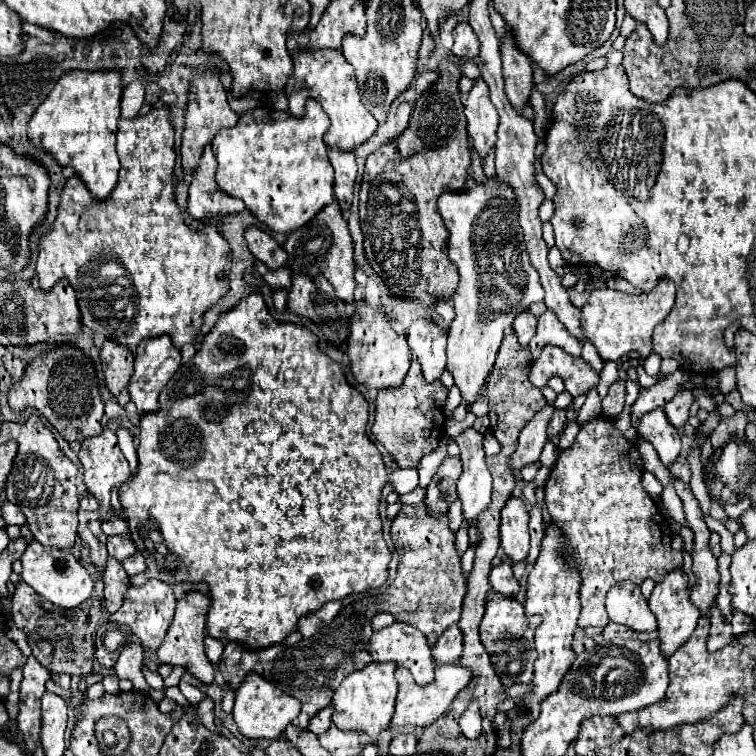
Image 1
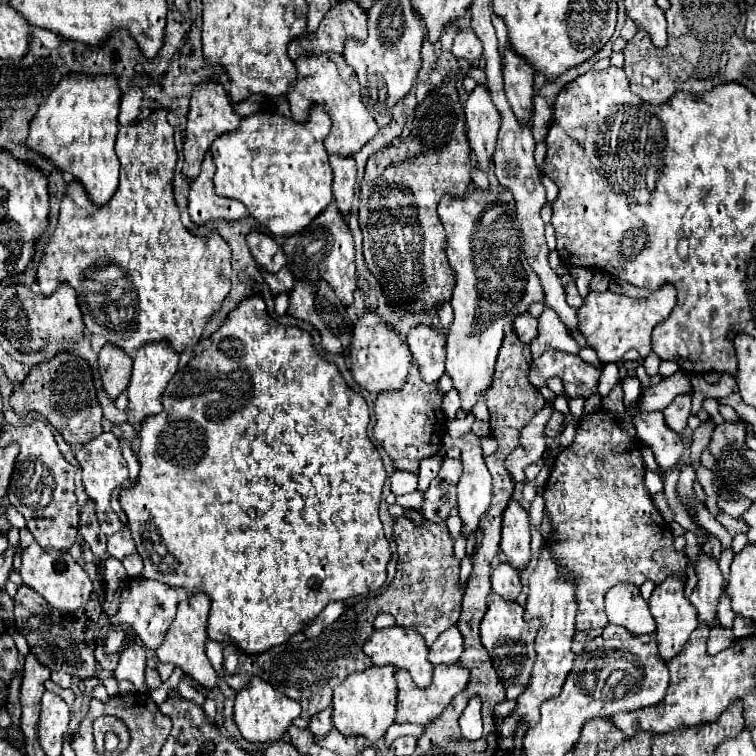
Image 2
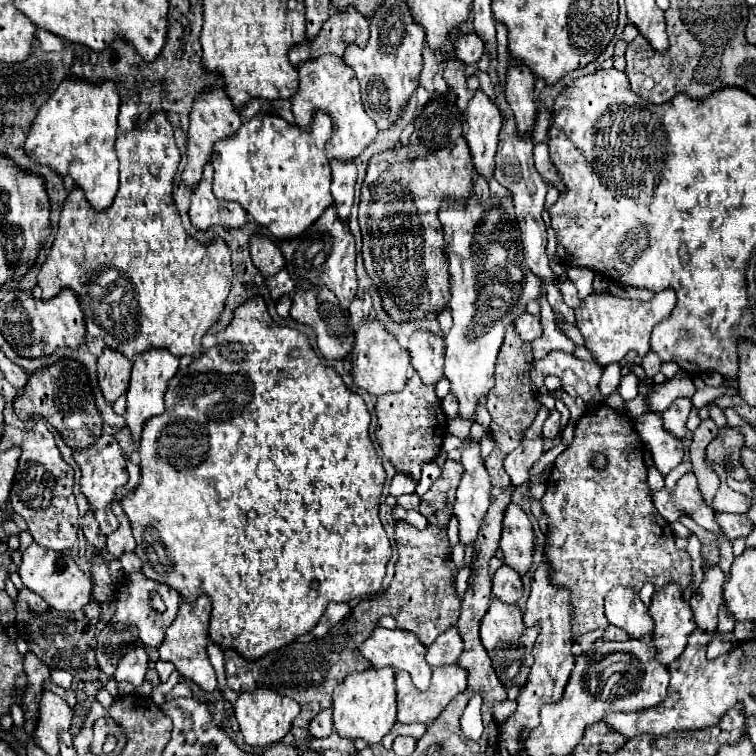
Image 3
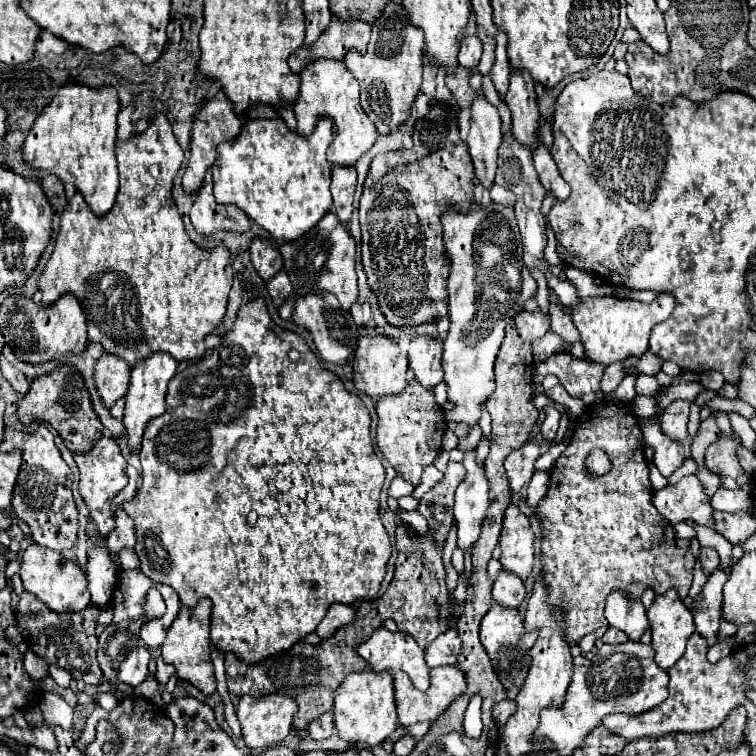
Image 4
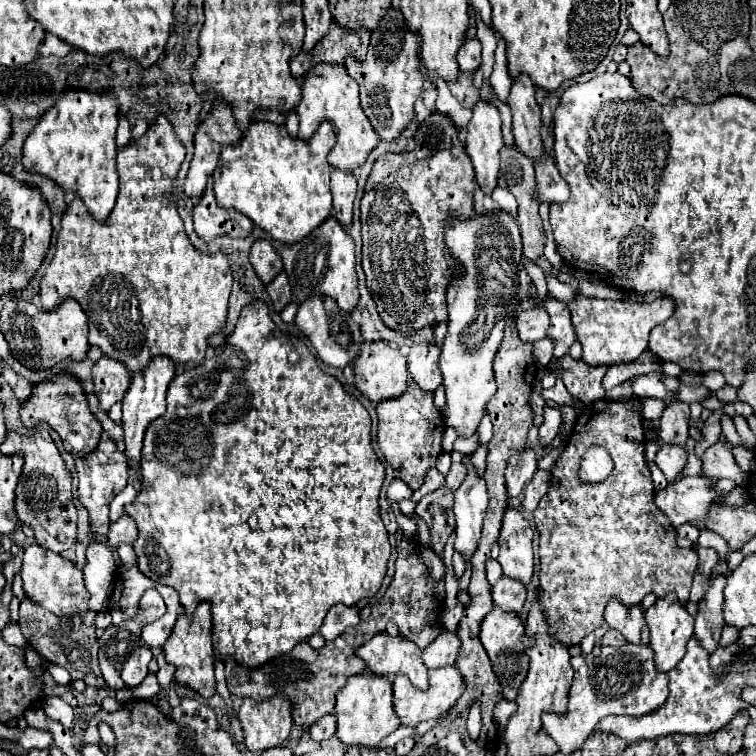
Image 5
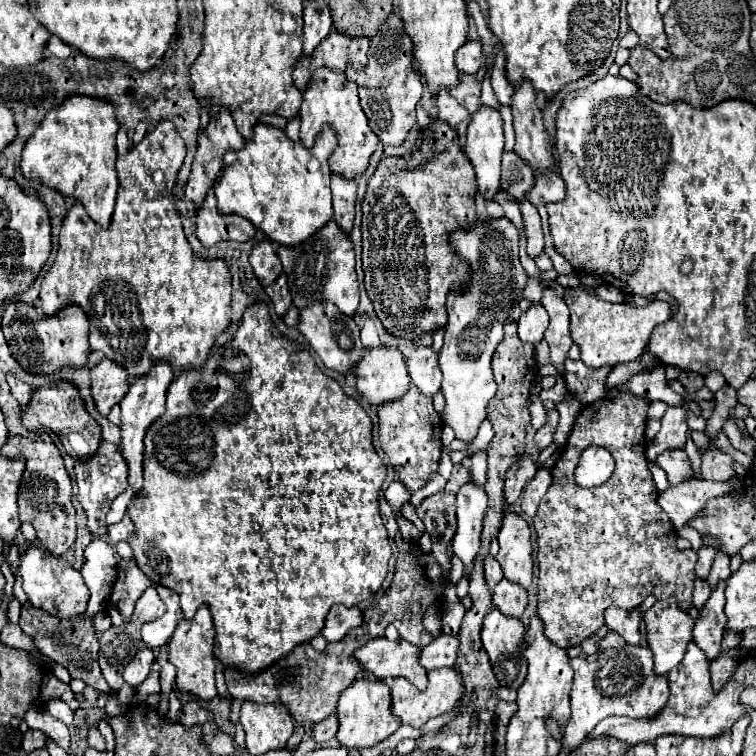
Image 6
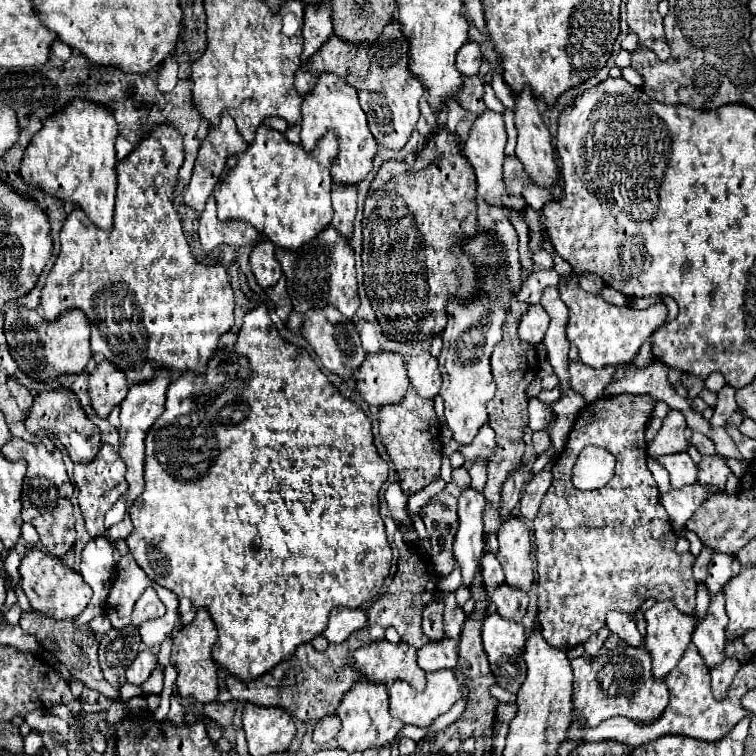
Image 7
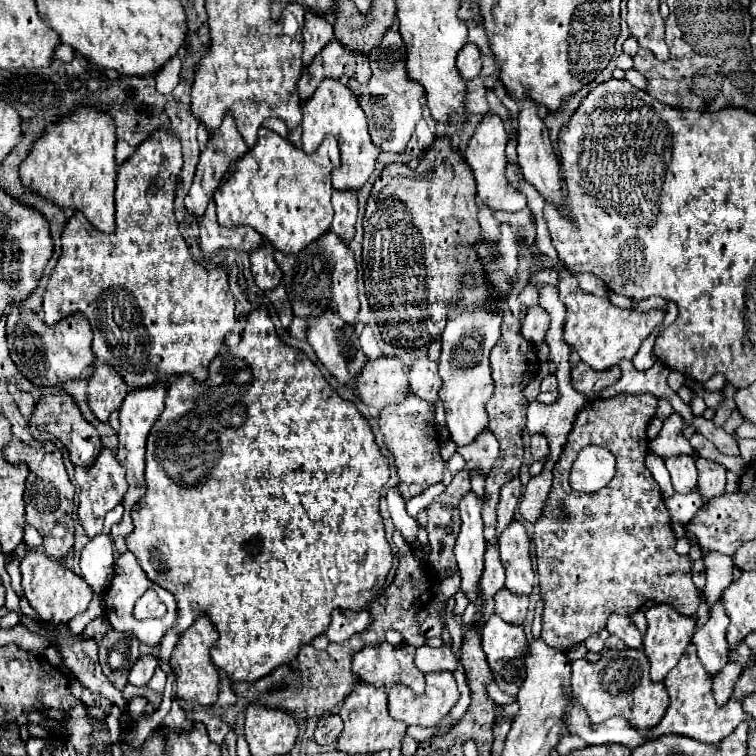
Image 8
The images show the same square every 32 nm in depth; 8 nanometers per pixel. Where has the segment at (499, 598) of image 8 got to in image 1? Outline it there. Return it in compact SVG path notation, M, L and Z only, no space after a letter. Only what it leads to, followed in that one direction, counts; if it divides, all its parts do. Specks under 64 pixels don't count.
M500 562L496 568L492 568L490 572L490 584L494 588L494 592L506 596L506 598L514 598L520 592L520 584L514 578L512 566L506 562Z

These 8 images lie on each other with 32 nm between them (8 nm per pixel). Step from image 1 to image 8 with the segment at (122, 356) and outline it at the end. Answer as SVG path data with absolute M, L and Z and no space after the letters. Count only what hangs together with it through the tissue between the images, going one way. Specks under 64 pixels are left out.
M102 364L94 370L92 378L88 380L88 406L94 412L94 416L100 422L108 422L108 416L116 410L120 410L126 394L128 394L128 386L124 384L124 380L120 380L120 376L116 376L116 372Z

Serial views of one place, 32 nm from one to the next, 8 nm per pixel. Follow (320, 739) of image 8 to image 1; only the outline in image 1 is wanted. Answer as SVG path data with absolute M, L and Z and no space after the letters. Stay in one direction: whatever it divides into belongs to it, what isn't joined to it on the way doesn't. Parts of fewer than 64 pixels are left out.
M328 706L328 708L324 708L324 710L320 710L312 720L310 720L310 724L308 724L308 730L310 732L314 732L316 736L320 736L320 734L324 734L330 726L332 726L332 706Z

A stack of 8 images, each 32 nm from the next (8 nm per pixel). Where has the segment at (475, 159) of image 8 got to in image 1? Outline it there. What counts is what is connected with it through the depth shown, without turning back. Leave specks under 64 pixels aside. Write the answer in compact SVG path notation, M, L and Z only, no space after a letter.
M476 80L464 102L464 114L468 118L468 136L472 140L472 148L480 154L484 164L486 154L496 144L496 128L498 128L498 112L490 102L488 86L484 80Z

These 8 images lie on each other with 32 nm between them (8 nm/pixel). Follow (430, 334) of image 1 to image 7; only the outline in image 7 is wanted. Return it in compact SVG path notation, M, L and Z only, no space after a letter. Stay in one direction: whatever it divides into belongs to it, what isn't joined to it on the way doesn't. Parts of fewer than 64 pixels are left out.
M422 352L418 356L414 356L408 362L408 378L412 388L426 400L434 400L440 384L442 384L442 376L438 372L438 360L432 358L428 352Z

